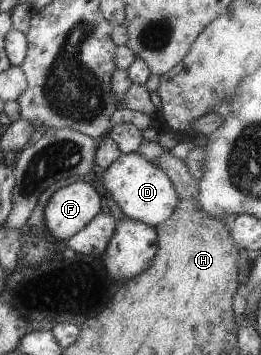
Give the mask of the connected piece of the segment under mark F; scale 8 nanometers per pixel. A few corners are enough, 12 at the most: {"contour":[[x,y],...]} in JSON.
{"contour":[[77,181],[51,195],[46,228],[64,243],[105,210]]}

